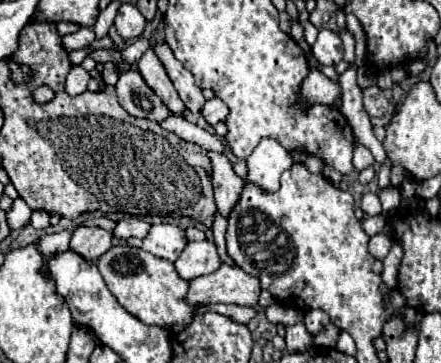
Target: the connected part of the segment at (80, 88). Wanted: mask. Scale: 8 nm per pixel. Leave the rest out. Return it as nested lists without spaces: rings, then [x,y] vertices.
[[[73,66],[69,76],[67,76],[67,82],[65,82],[65,92],[69,96],[77,96],[77,94],[83,94],[87,90],[87,84],[89,84],[91,76],[87,70],[83,70],[81,66]]]

